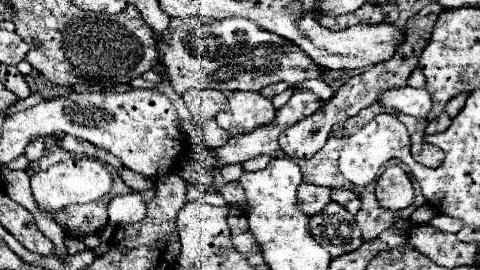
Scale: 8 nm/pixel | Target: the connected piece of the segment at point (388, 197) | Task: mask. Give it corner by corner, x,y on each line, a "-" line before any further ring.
387,167
377,179
379,205
390,210
400,210
413,204
414,189
409,175
401,167

